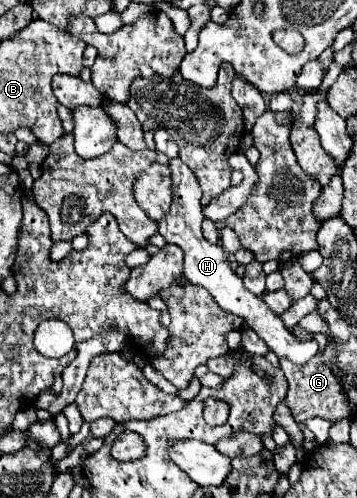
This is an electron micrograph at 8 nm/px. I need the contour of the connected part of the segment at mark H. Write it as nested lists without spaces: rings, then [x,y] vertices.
[[[180,157],[170,161],[170,169],[172,169],[172,179],[174,179],[174,185],[172,185],[174,199],[172,199],[170,211],[158,221],[158,225],[160,225],[158,233],[166,241],[182,247],[182,251],[186,255],[186,259],[184,259],[184,281],[190,283],[190,285],[208,289],[210,295],[216,299],[216,303],[224,311],[242,317],[244,319],[244,327],[252,329],[276,355],[286,357],[292,363],[304,365],[310,357],[314,357],[318,353],[318,343],[316,341],[306,341],[306,343],[296,341],[290,335],[290,331],[284,327],[282,319],[262,301],[262,297],[256,297],[254,293],[250,293],[244,287],[242,279],[232,271],[228,255],[224,253],[224,249],[220,245],[210,245],[210,243],[206,243],[206,239],[202,239],[200,225],[204,221],[204,215],[202,215],[202,205],[200,205],[202,191],[198,187],[198,181],[196,181],[194,173],[190,171],[190,167],[182,163]]]

